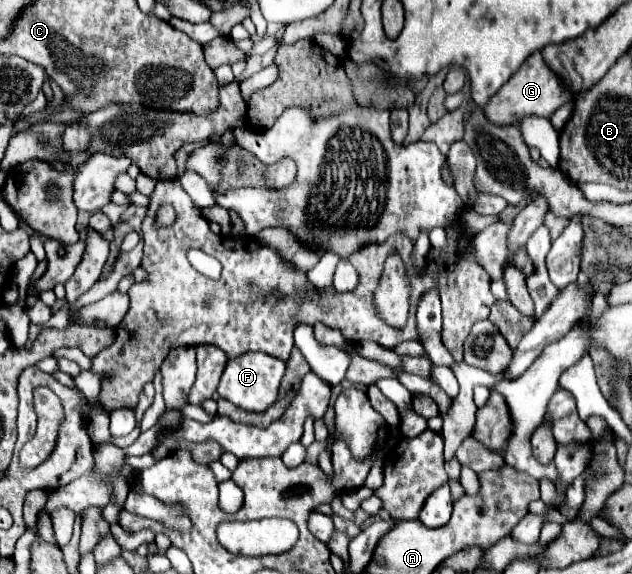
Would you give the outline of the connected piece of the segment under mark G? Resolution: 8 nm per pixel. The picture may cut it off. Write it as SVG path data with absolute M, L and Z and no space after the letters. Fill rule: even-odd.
M537 51L521 65L521 69L481 109L483 109L483 115L489 117L489 121L493 125L515 125L517 121L521 121L523 117L529 117L529 115L551 117L571 97L573 95L561 85L557 75L553 71L549 71L541 53Z

